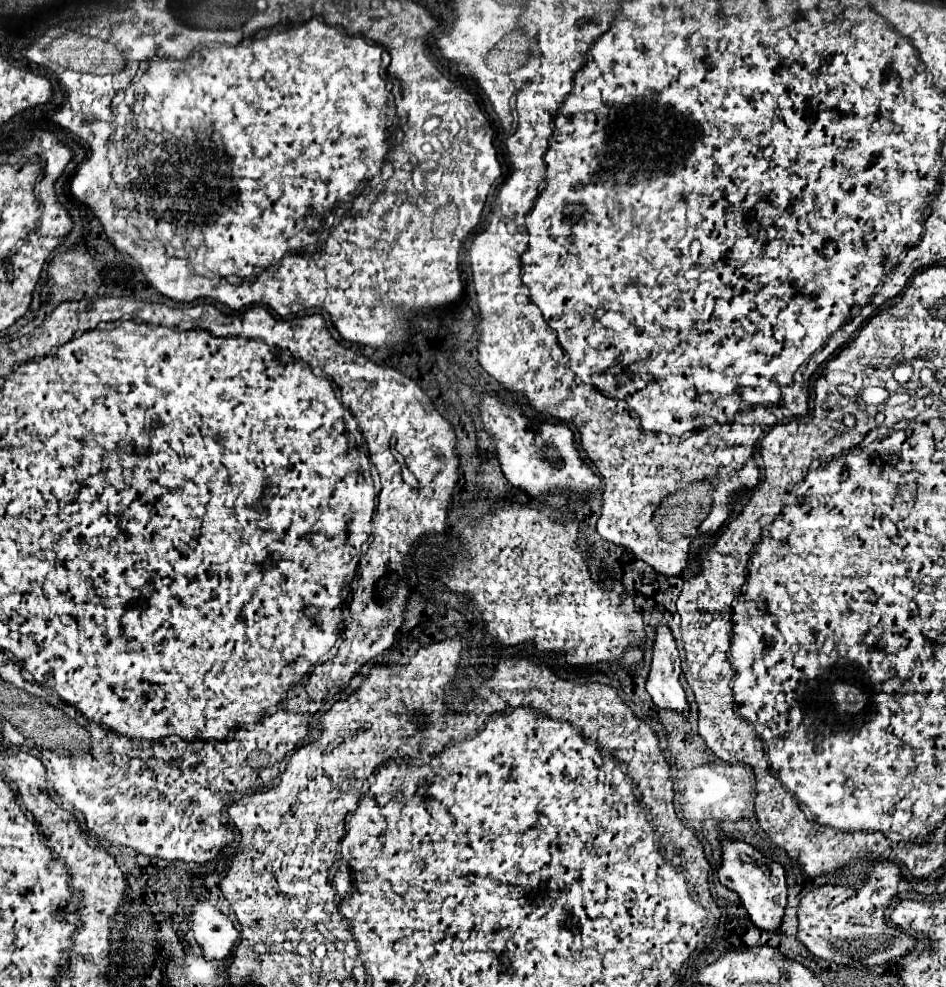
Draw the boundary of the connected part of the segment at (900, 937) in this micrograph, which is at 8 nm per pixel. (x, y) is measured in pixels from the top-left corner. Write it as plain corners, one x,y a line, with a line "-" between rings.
881,862
867,868
867,882
859,890
831,884
811,890
799,902
797,938
817,958
847,966
861,966
859,962
867,958
877,962
885,962
887,956
903,958
907,950
915,948
917,938
907,936
899,928
893,928
885,922
889,896
897,894
899,882
899,868
895,864

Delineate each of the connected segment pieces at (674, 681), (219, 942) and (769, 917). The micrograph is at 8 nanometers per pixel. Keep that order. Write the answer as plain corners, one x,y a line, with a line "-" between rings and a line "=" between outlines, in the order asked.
663,620
655,626
651,670
645,680
645,688
659,708
687,714
685,692
679,684
679,674
681,674
679,664
681,664
679,650
675,646
671,626
=
195,904
193,932
207,960
223,960
229,956
239,932
233,922
211,904
=
723,838
721,846
723,846
723,864
719,868
721,884
739,894
745,910
749,912
753,924
759,930
779,932
787,902
787,884
785,884
783,866
779,862
773,862
761,850
745,842
733,842

